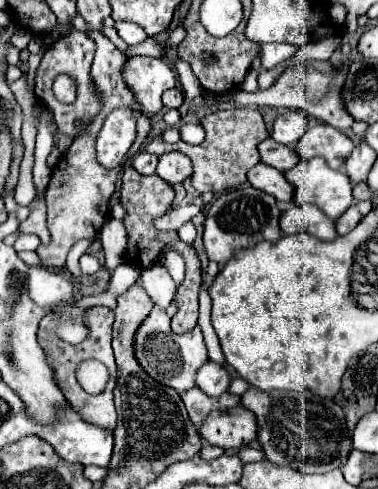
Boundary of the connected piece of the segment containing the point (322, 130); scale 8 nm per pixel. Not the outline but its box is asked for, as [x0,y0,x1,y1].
[295,124,353,168]

